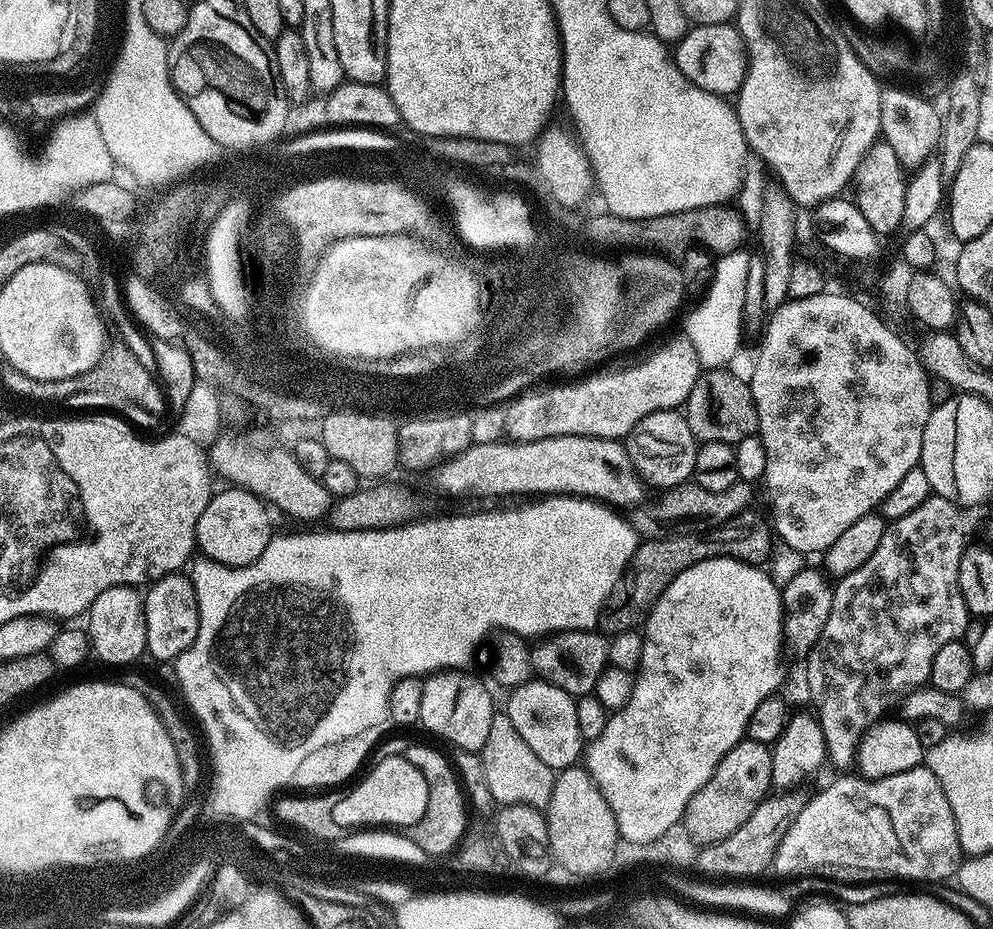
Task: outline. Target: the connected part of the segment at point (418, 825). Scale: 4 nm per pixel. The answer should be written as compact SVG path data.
M412 744L403 749L402 755L424 779L424 813L418 822L407 825L406 835L431 858L447 857L465 839L464 831L468 828L470 808L466 803L464 785L451 759L428 744Z

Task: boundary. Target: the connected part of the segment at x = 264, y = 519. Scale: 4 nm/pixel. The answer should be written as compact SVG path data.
M228 486L225 489L222 491L219 489L213 493L210 502L207 503L201 517L198 518L198 524L195 527L196 545L199 551L203 551L201 553L207 559L218 561L219 564L240 568L242 565L253 564L272 540L274 529L272 529L271 511L261 497L256 496L246 488Z

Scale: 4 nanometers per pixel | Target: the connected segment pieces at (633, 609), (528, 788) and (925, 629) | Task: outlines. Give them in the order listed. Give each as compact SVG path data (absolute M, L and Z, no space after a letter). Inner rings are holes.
M756 510L743 512L738 518L740 532L736 526L721 526L711 529L710 534L681 534L678 536L667 536L661 540L644 540L637 543L636 552L632 556L626 573L626 584L628 580L628 605L621 612L609 611L601 619L598 628L601 633L615 634L625 630L635 629L643 625L648 609L652 603L690 566L694 566L703 560L709 560L712 556L729 556L735 560L741 560L747 564L764 566L769 563L774 551L774 532L769 521L764 520L756 513Z
M493 711L490 734L479 754L486 774L486 786L490 786L490 794L497 805L529 804L532 808L547 809L550 794L554 790L556 772L546 766L546 762L542 762L542 758L538 758L530 746L526 746L514 722L510 722L507 711Z
M935 494L929 496L926 502L922 502L922 506L918 506L918 510L910 510L910 514L906 514L906 518L891 521L884 529L882 542L878 542L878 550L874 550L874 554L870 554L870 558L866 558L866 562L862 562L862 566L858 566L858 570L854 570L854 574L839 577L838 583L832 589L830 618L826 618L826 626L822 626L822 634L818 638L818 642L814 642L814 646L807 654L806 663L808 665L804 668L804 676L808 679L808 692L812 695L813 702L816 703L817 709L815 708L815 711L818 713L818 719L822 726L822 734L826 738L827 763L829 765L832 763L834 767L840 768L836 770L848 770L855 765L856 745L860 743L865 732L876 723L877 719L885 715L884 696L890 695L891 692L901 691L900 693L903 693L905 690L927 685L932 679L934 654L938 654L938 650L942 650L942 646L946 646L946 642L954 642L965 635L963 632L968 628L970 613L962 598L962 590L958 586L958 566L962 562L962 554L966 547L964 516L959 511L963 512L953 501Z

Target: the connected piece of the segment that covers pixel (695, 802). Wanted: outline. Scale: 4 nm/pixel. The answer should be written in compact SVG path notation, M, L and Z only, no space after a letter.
M740 740L724 755L722 762L718 762L706 786L702 786L702 790L698 790L694 798L690 798L683 818L690 838L700 846L730 838L730 834L734 834L734 830L738 830L738 826L742 826L742 822L746 822L746 818L754 814L754 810L769 795L772 787L771 747L757 740Z

